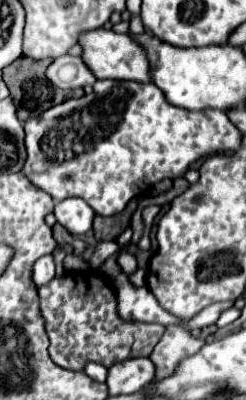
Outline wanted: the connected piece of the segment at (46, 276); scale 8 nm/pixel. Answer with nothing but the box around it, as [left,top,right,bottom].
[33,255,55,287]

